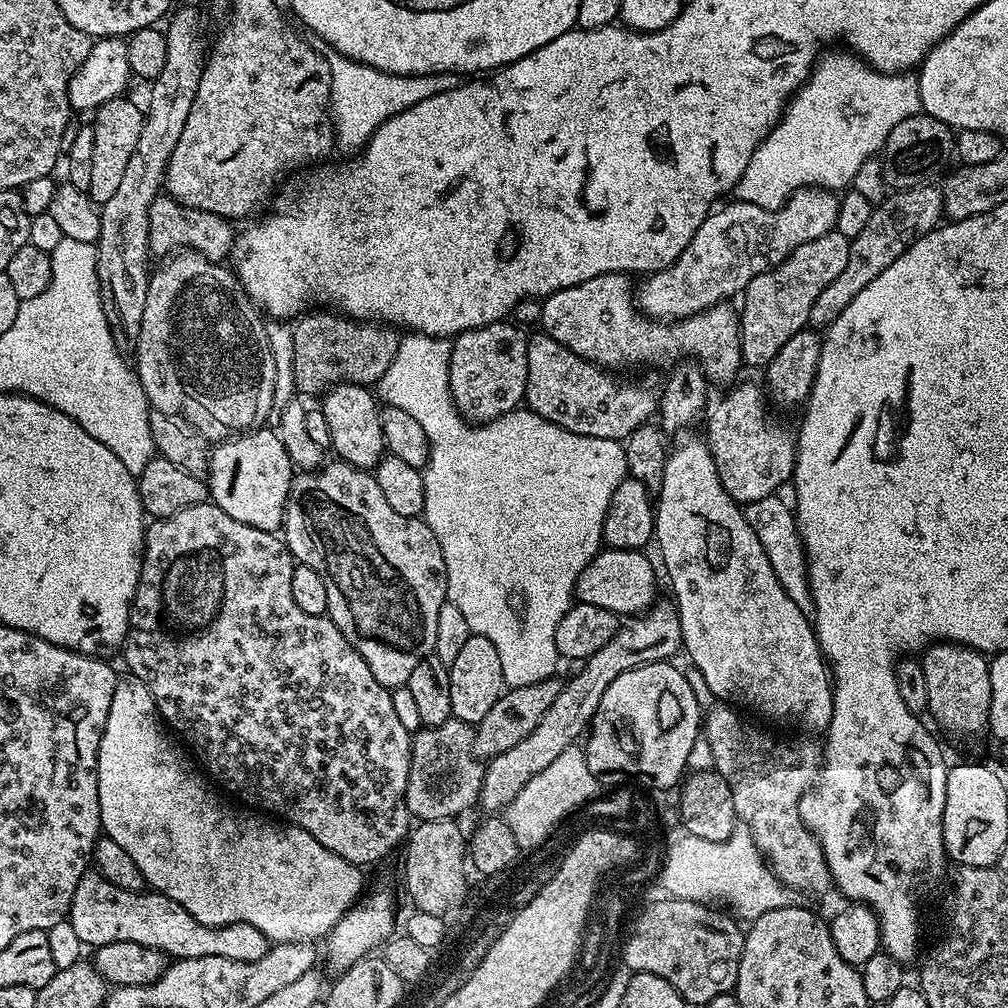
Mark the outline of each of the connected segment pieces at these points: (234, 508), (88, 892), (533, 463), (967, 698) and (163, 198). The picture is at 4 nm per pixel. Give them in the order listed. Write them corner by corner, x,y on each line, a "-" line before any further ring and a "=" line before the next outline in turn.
261,426
219,441
211,449
206,483
211,503
226,510
230,518
238,518
238,522
258,530
279,533
293,475
294,465
286,454
286,446
282,446
271,427
=
89,870
78,882
78,890
74,890
74,898
70,902
70,910
67,921
72,923
74,931
84,946
99,946
106,942
138,942
138,946
150,946
154,950
163,952
168,958
185,960
186,958
234,958
238,962
258,962
269,950
270,942
258,926
249,924
227,924
211,928
203,924
201,928
192,928
192,944
188,944
188,920
184,920
185,912
176,908
178,902
168,904
170,898
166,898
160,892
143,890
131,892
120,889
113,882
107,881
96,870
=
420,332
405,335
398,346
398,354
394,354
394,362
390,362
390,370
382,374
378,385
378,396
387,406
398,406
398,410
406,410
410,418
414,418
426,430
428,439
428,463
423,469
424,493
426,502
422,518
434,530
438,542
442,546
442,558
446,562
446,586
448,587
447,603
458,608
466,618
471,635
491,638
491,636
532,636
532,616
548,616
548,620
562,622
562,618
574,603
576,580
586,570
586,566
601,551
604,538
604,519
610,506
610,498
614,498
614,490
628,476
626,454
623,443
610,438
590,438
582,434
574,434
562,426
549,420
543,420
538,414
527,410
507,412
496,420
487,422
469,422
460,415
456,403
452,401
448,367
452,345
442,336
424,336
=
937,642
923,649
919,657
922,670
925,671
927,697
929,699
927,715
932,715
942,727
956,736
976,736
988,727
990,714
990,660
985,653
976,652
964,644
=
161,194
150,206
150,242
148,247
153,257
164,258
177,250
191,250
193,253
205,256
208,260
224,262
229,259
232,246
236,243
237,233
232,232
232,228
234,228
233,221
226,216
210,214
206,210
198,210
197,208
188,208
184,204
179,204
173,196

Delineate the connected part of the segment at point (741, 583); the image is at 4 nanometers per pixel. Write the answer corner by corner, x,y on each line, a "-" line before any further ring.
688,434
679,437
677,447
675,448
674,444
674,447
669,451
666,468
663,471
663,482
660,483
654,508
656,513
654,540
656,546
660,548
662,560
674,592
674,597
672,598
682,626
683,651
685,653
688,651
688,656
692,659
693,666
700,671
700,676
704,679
705,686
717,696
715,698
717,701
731,702
741,709
749,708
750,711
757,712
758,715
765,716
766,719
773,720
776,724
785,724
788,727
785,729
788,730
799,730
804,734
823,733
827,729
834,710
834,702
832,701
834,685
830,679
829,665
825,661
824,653
820,651
820,643
816,637
813,621
810,619
809,613
798,610
798,606
794,606
794,599
784,592
784,588
778,582
774,568
772,568
772,564
768,560
762,543
754,530
752,530
752,526
748,524
741,505
730,498
725,487
722,486
721,479
718,478
718,470
714,463
713,454
707,441
692,435

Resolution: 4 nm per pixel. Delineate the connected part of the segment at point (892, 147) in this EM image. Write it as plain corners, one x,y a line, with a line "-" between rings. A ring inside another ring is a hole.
923,114
902,118
902,122
898,122
894,130
890,130
890,138
886,138
882,149
884,177
889,189
892,190
917,188
923,184
933,183
937,179
935,176
939,177
949,167
947,164
953,163
953,160
953,129
938,118

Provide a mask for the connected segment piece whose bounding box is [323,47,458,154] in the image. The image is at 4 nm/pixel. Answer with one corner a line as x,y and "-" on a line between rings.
323,49
326,62
330,66
330,94
332,95
331,113
334,121
334,144
348,154
356,154
363,149
368,140
394,114
422,102
439,92
456,87
458,80
455,75
441,74
438,76
391,76
377,68
359,64
343,56
335,49

